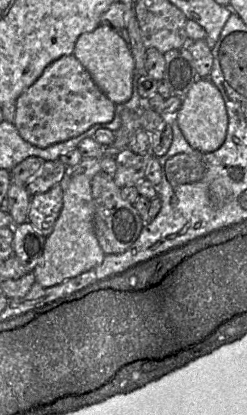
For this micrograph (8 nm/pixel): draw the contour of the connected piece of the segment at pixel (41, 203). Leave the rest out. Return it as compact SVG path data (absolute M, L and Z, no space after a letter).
M60 183L45 193L31 196L28 221L46 238L52 233L63 207L63 189Z

